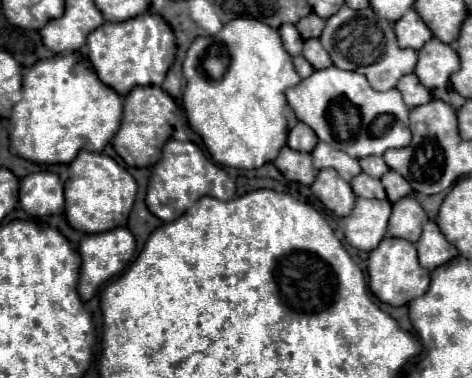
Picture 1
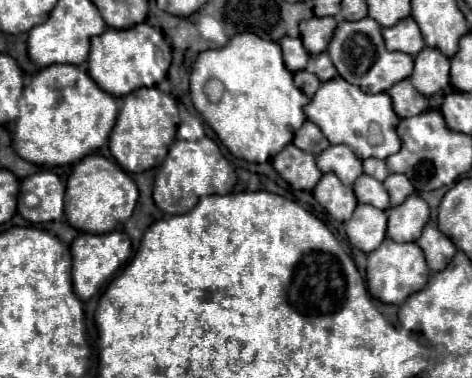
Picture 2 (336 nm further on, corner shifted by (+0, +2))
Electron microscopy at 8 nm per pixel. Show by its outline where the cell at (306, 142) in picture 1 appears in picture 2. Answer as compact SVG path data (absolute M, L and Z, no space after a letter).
M306 120L302 124L302 128L296 132L292 144L298 146L300 150L304 150L304 152L314 154L314 156L318 156L322 150L326 150L330 146L330 142L324 138L322 130L314 122L310 122L310 120Z

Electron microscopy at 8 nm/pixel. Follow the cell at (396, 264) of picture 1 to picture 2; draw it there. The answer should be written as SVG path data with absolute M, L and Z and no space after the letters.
M386 238L380 248L368 254L368 268L366 268L366 282L368 282L368 292L378 298L384 304L402 304L410 294L422 290L428 282L430 270L426 266L424 254L418 244L408 242L408 244L398 244Z

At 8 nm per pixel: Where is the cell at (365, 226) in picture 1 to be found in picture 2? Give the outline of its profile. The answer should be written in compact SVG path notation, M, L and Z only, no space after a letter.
M358 204L352 218L344 224L344 230L350 244L368 254L386 238L386 212L368 204Z

